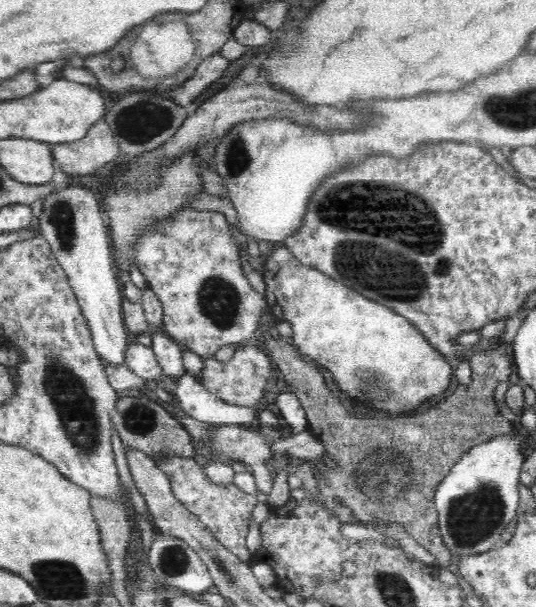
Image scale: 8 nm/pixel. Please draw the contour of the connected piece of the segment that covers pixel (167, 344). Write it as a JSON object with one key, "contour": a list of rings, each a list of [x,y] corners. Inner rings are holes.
{"contour":[[[162,331],[156,332],[151,338],[151,348],[156,360],[161,364],[164,376],[171,378],[172,381],[178,381],[182,374],[187,373],[182,363],[182,345]]]}

